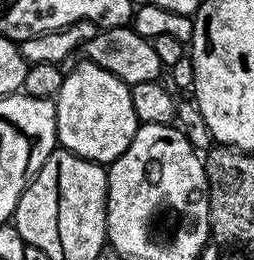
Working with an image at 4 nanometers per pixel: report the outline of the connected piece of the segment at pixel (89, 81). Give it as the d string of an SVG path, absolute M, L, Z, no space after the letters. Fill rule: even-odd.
M86 58L64 75L55 106L60 147L95 163L110 164L123 154L139 125L130 85Z

